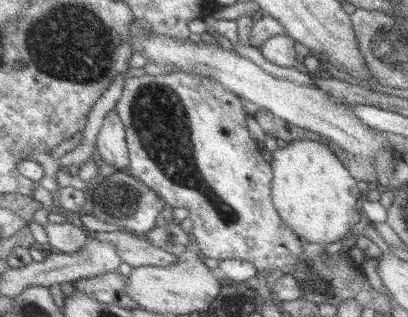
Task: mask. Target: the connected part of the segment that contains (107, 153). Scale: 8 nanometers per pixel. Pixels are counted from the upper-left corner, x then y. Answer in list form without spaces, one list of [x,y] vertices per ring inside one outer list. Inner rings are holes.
[[[114,109],[110,110],[101,123],[98,134],[95,136],[94,155],[99,156],[102,163],[112,165],[117,171],[125,172],[126,164],[128,163],[127,148],[125,145],[125,133],[122,122]]]

